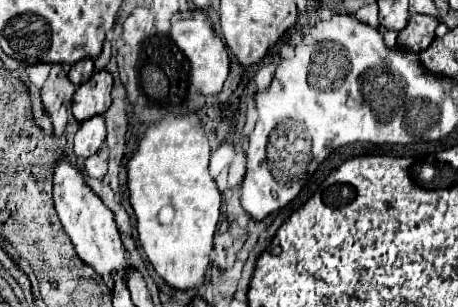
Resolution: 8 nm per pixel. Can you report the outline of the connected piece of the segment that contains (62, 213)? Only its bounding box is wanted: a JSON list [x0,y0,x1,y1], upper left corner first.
[54,156,128,286]

